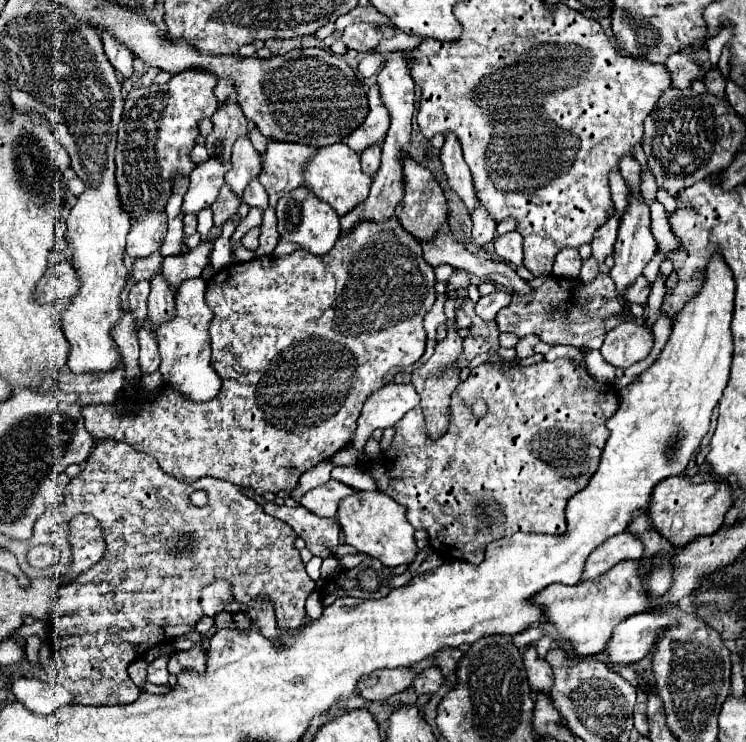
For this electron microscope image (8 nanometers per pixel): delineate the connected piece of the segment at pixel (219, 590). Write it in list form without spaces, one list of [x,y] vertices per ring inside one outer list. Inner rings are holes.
[[[214,581],[202,591],[202,609],[208,617],[214,617],[216,613],[224,611],[224,607],[232,601],[232,589],[226,581]]]

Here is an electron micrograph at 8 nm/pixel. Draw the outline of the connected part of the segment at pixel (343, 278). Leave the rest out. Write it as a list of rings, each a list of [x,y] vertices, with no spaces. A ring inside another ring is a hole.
[[[396,219],[358,221],[348,231],[348,235],[342,235],[336,241],[336,245],[332,247],[332,251],[326,255],[312,255],[304,249],[298,249],[298,251],[284,255],[284,257],[264,255],[264,257],[256,257],[256,259],[246,261],[246,263],[228,265],[208,281],[208,289],[206,289],[208,307],[214,313],[214,319],[212,319],[210,329],[208,329],[210,339],[212,339],[212,367],[222,379],[222,389],[220,389],[218,397],[208,401],[208,403],[194,403],[192,405],[192,401],[186,401],[174,389],[170,389],[168,385],[162,385],[156,401],[146,401],[140,395],[138,387],[124,387],[120,397],[124,397],[126,401],[132,401],[132,403],[136,399],[136,411],[132,415],[120,415],[120,413],[116,413],[116,405],[84,407],[82,415],[86,421],[86,429],[94,439],[108,439],[110,437],[116,441],[124,441],[124,443],[132,445],[136,451],[142,451],[142,453],[156,457],[160,467],[166,473],[170,473],[182,481],[196,481],[196,479],[208,475],[214,479],[230,481],[234,485],[252,487],[256,491],[256,495],[262,495],[266,491],[272,491],[272,493],[290,491],[298,483],[298,473],[314,467],[320,461],[330,459],[340,449],[344,449],[352,443],[356,423],[358,423],[358,417],[362,413],[362,405],[366,403],[366,399],[374,391],[384,387],[386,373],[394,367],[412,367],[422,357],[424,347],[426,347],[426,333],[422,327],[422,319],[432,309],[432,305],[436,301],[434,285],[436,285],[434,267],[424,261],[418,239],[412,237]]]

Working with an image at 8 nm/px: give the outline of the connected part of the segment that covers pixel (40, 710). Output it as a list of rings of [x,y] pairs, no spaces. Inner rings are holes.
[[[20,677],[18,681],[14,681],[12,693],[26,709],[38,715],[50,715],[56,709],[72,703],[72,693],[68,693],[68,689],[48,685],[42,679],[34,677],[32,679]]]

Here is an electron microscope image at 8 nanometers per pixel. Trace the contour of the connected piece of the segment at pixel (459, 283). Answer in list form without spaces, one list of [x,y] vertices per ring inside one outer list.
[[[454,271],[454,275],[450,277],[450,281],[448,281],[448,289],[462,289],[462,287],[466,287],[470,281],[468,281],[468,273],[464,273],[464,271]]]

